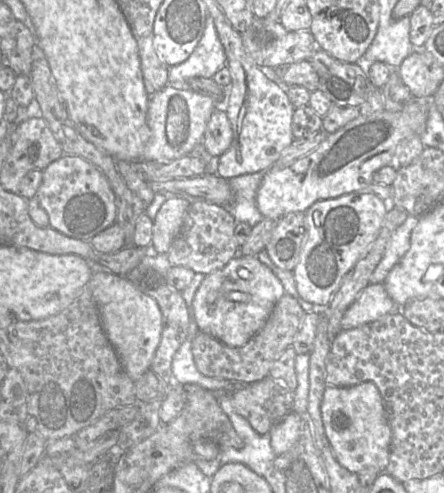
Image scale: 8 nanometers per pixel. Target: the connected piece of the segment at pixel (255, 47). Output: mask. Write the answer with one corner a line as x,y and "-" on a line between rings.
256,18
241,33
242,42
247,54
260,67
277,68
291,63
308,60
319,49
318,43
310,30
288,31
274,19

